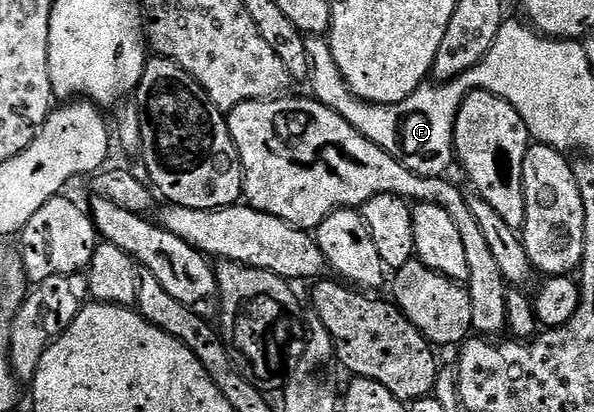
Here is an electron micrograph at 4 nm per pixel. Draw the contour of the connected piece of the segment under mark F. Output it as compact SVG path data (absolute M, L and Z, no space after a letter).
M309 37L305 44L309 54L311 84L313 83L312 98L343 116L352 127L359 129L359 133L363 133L363 137L375 141L379 149L391 153L391 157L398 159L411 173L438 177L446 174L449 163L445 160L445 147L447 151L453 146L453 126L467 94L466 88L461 88L462 82L459 79L438 82L433 87L423 85L418 91L411 93L411 97L392 105L369 103L354 95L347 85L324 38Z

